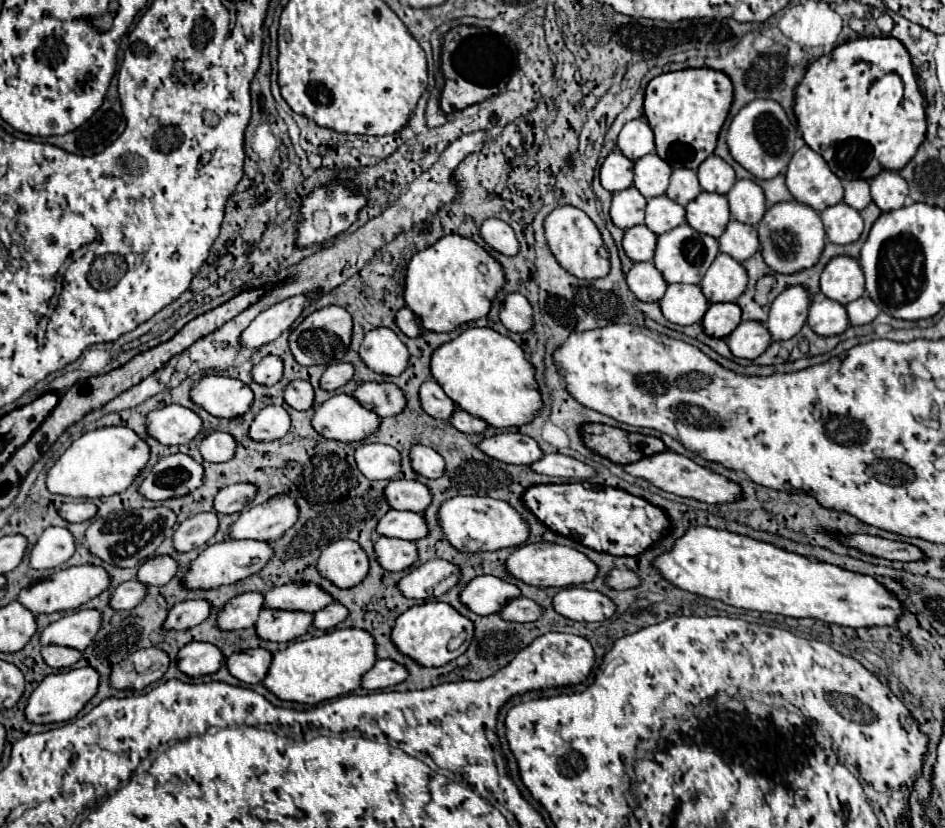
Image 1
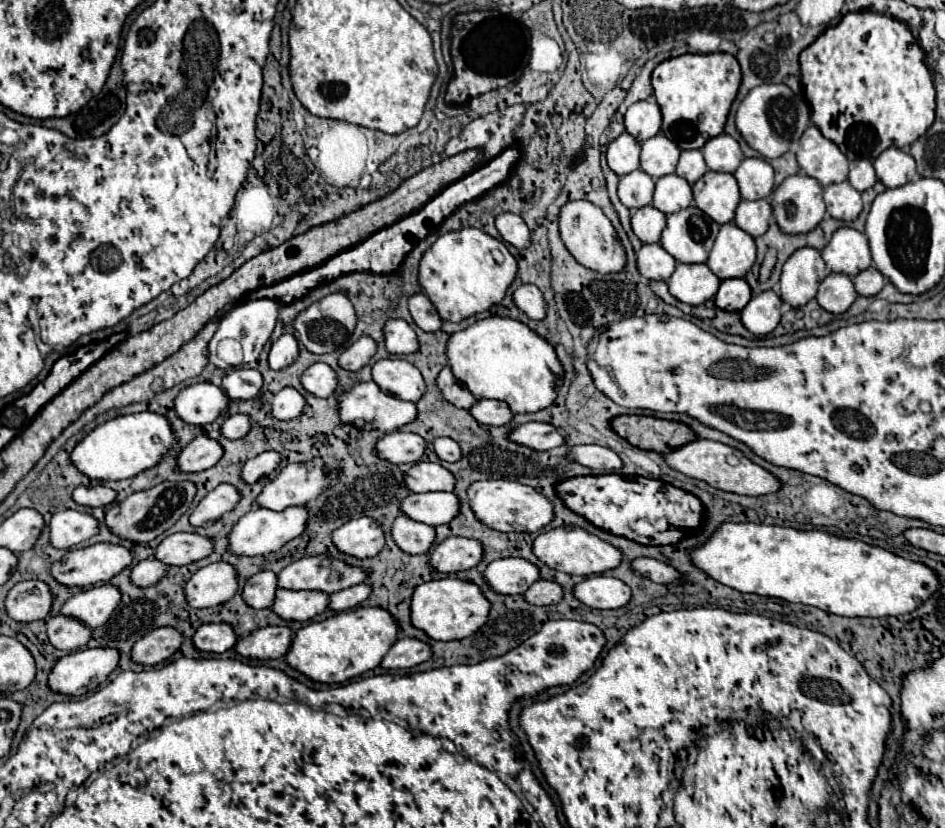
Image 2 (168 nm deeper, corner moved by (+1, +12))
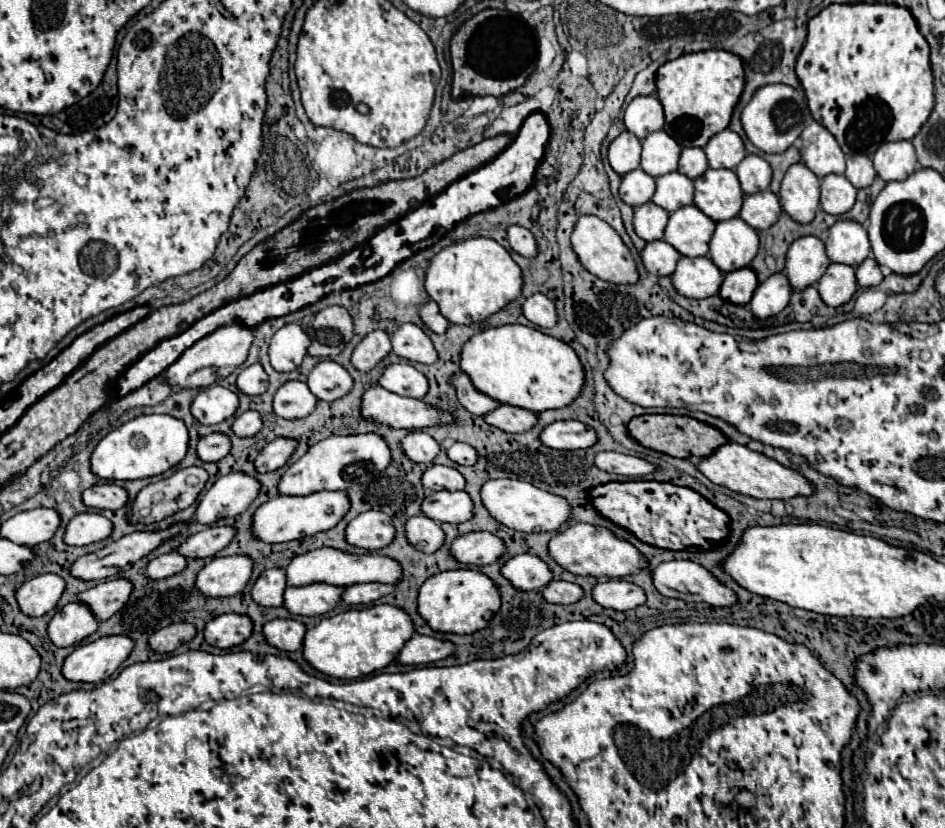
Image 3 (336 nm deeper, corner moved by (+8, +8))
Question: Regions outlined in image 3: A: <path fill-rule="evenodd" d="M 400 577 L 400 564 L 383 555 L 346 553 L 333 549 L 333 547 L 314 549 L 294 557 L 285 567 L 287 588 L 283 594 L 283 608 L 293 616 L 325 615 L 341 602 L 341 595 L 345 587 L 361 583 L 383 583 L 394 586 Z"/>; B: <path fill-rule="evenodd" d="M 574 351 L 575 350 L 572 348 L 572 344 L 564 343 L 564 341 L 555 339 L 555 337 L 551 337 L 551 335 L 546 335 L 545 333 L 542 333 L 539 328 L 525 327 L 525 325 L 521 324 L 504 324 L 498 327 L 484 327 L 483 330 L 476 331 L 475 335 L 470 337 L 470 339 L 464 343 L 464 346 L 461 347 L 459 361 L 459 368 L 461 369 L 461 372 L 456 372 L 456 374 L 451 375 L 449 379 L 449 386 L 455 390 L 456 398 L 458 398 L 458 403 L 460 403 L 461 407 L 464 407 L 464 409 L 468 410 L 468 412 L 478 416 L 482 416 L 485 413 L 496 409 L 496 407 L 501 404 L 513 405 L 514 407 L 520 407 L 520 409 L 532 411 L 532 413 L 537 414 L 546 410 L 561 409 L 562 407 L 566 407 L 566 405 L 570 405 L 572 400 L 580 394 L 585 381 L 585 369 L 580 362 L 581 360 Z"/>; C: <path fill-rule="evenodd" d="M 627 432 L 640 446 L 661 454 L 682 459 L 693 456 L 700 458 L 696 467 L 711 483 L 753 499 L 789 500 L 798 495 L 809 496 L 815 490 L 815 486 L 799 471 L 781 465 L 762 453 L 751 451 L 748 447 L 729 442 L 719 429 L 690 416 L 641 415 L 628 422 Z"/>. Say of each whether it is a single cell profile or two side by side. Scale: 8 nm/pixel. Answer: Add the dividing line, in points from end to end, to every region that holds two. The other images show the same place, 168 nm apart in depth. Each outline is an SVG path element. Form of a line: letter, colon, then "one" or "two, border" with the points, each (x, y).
A: two, border (287, 587), (302, 586), (313, 582), (326, 582), (343, 588)
B: two, border (461, 372), (468, 377), (474, 387), (500, 404)
C: two, border (728, 442), (724, 442), (706, 456), (698, 457)

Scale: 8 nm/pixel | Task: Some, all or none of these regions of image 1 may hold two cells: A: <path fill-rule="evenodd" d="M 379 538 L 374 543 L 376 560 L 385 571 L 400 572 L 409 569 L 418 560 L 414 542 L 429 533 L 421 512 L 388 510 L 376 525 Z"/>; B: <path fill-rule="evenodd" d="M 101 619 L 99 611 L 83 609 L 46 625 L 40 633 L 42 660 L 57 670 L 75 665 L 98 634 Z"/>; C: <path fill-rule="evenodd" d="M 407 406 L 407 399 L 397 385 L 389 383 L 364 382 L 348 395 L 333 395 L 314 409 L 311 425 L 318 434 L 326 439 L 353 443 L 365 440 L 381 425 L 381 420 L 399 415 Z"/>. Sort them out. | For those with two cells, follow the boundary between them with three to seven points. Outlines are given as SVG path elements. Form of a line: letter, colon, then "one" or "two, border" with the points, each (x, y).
A: two, border (379, 536), (404, 538), (413, 542)
B: two, border (43, 646), (48, 643), (55, 643), (60, 646), (76, 648), (81, 652)
C: two, border (350, 396), (373, 411), (381, 419)

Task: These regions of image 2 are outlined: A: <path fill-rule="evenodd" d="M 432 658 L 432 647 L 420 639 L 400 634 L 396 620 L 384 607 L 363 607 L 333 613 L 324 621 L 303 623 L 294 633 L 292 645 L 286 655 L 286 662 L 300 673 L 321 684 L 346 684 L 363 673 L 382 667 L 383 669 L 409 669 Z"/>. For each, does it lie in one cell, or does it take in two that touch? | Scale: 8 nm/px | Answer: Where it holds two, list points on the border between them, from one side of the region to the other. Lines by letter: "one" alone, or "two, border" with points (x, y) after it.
A: two, border (401, 635), (390, 646), (380, 664)

